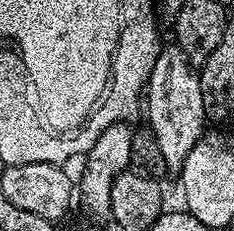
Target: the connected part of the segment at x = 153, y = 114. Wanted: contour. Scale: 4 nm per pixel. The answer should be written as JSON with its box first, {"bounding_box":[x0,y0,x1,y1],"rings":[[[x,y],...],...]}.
{"bounding_box":[145,46,209,173],"rings":[[[164,46],[160,50],[153,65],[153,73],[149,77],[145,92],[145,115],[147,111],[146,122],[157,137],[157,145],[165,156],[168,172],[179,173],[183,170],[185,157],[189,157],[189,149],[199,143],[209,120],[196,68],[187,62],[185,53],[179,46],[170,46]]]}

